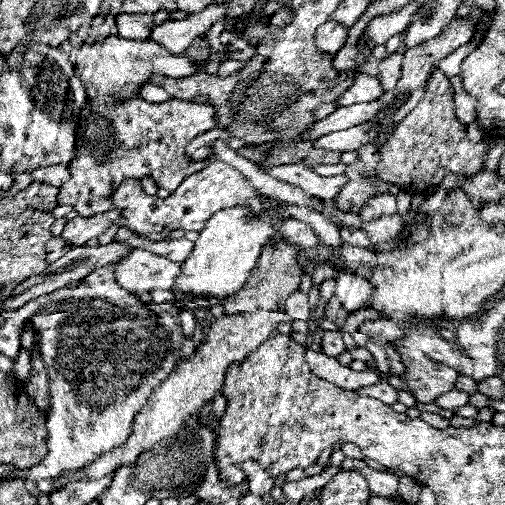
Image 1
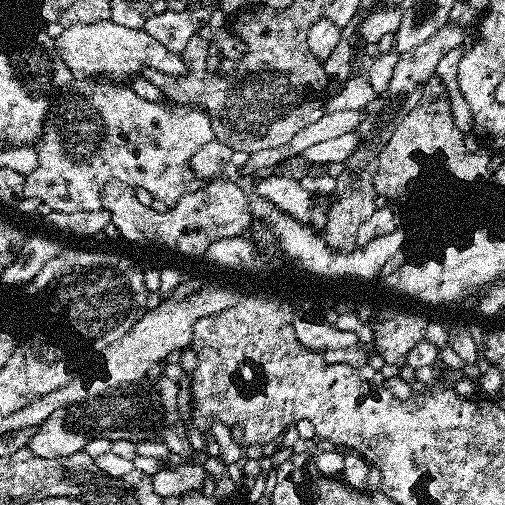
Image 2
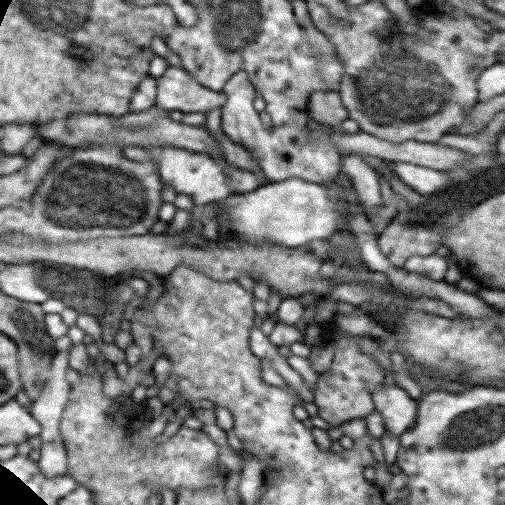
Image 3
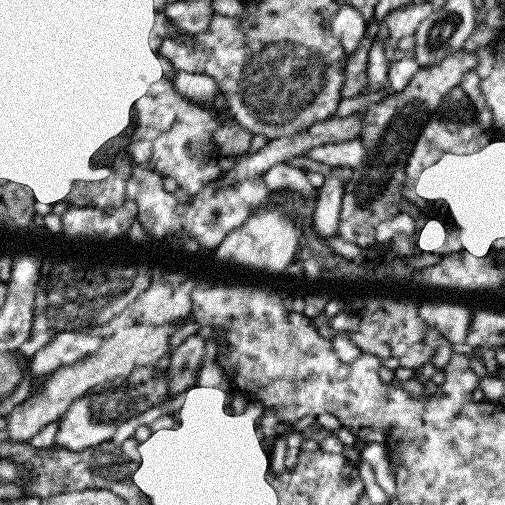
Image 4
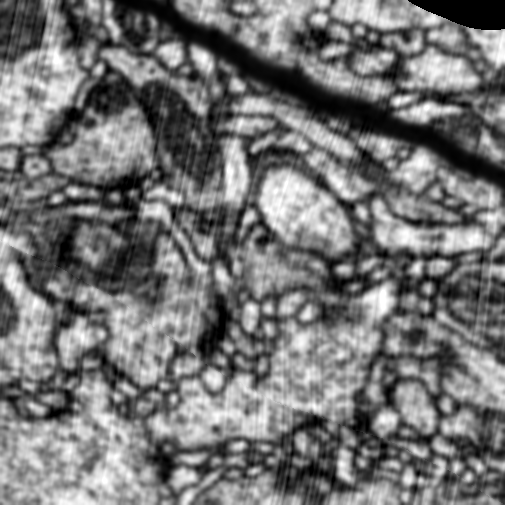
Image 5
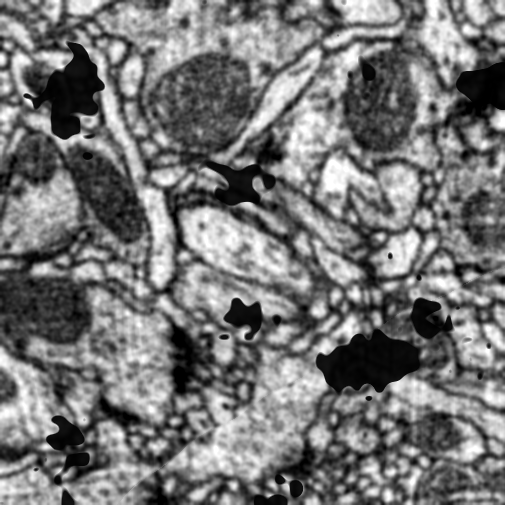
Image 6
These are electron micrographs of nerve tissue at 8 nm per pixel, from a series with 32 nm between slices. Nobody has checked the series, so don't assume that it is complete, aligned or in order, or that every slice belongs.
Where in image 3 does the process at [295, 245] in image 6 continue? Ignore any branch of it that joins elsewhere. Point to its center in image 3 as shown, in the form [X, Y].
[242, 182]

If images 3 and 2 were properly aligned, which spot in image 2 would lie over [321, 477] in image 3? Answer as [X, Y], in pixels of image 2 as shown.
[419, 426]

